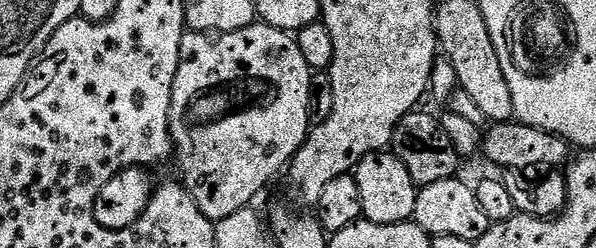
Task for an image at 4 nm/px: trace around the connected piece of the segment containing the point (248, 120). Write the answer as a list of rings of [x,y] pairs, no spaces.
[[[255,21],[244,29],[236,29],[236,33],[215,37],[210,33],[187,30],[180,41],[180,62],[176,69],[176,81],[172,85],[172,101],[170,102],[170,142],[172,155],[178,158],[178,171],[182,174],[181,186],[196,201],[204,217],[212,221],[230,221],[237,211],[242,211],[278,174],[285,172],[290,166],[294,154],[305,144],[306,137],[312,128],[310,119],[310,103],[306,98],[310,95],[310,78],[312,72],[308,61],[300,54],[300,45],[291,32],[281,31],[272,25]]]

